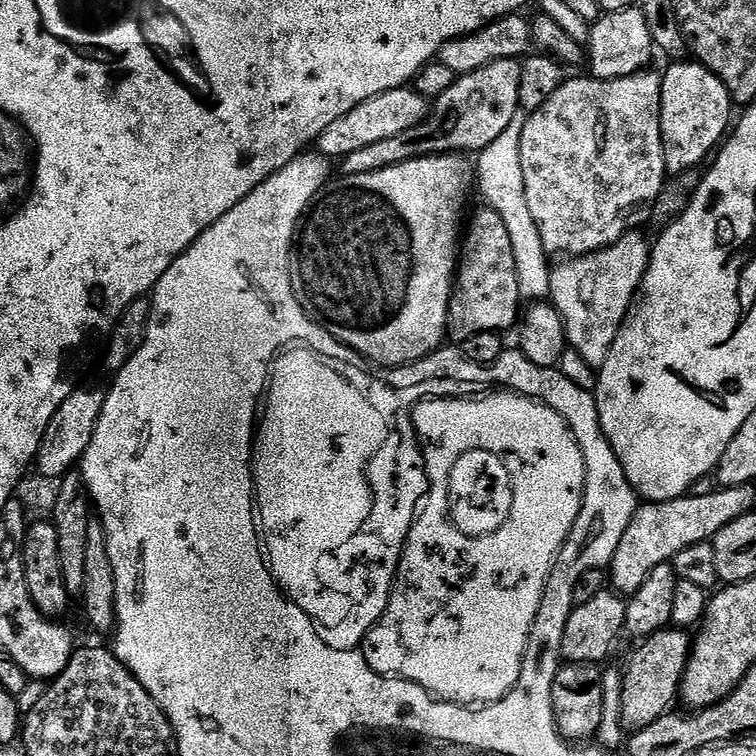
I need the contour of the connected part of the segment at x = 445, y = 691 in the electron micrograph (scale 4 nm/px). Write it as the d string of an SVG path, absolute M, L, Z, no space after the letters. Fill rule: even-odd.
M491 396L491 398L478 398L477 400L467 400L465 404L424 404L424 408L419 408L416 415L412 418L412 426L415 431L417 442L422 445L422 452L426 454L426 464L432 472L434 484L452 484L452 476L448 476L448 468L452 464L454 454L442 454L446 446L450 443L450 436L446 428L476 428L472 433L464 432L458 439L460 448L468 448L472 444L480 444L482 449L489 449L492 452L499 453L506 462L507 468L511 471L511 481L513 483L513 498L516 504L512 504L512 520L496 532L496 536L488 536L488 540L464 540L464 536L455 536L452 538L452 532L448 532L448 538L432 538L432 528L434 517L424 514L424 508L420 506L416 514L408 519L409 530L403 534L403 538L408 540L408 552L404 552L404 564L396 567L396 575L392 577L392 592L388 596L388 605L380 619L373 624L369 632L363 635L362 651L365 656L365 662L374 672L379 672L381 676L394 676L402 680L408 680L412 684L417 684L419 688L431 694L435 699L445 704L459 704L461 706L487 706L493 704L495 700L501 700L503 696L515 688L520 677L520 666L525 663L526 649L528 646L528 631L532 628L532 622L538 612L540 599L544 593L544 587L548 581L548 571L556 563L556 555L560 552L560 547L567 538L572 523L576 520L576 515L580 513L580 508L572 504L572 499L564 499L564 504L548 504L548 512L544 512L544 504L536 504L536 408L539 404L528 404L528 400L516 400L516 396ZM480 428L488 428L488 437L484 438L484 432ZM438 430L438 446L430 446L428 440L432 431Z

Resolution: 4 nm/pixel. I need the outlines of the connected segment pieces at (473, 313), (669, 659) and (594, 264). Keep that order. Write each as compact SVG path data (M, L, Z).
M480 206L472 221L469 224L467 221L458 248L452 297L448 303L447 335L451 339L453 336L456 342L462 342L479 332L504 334L507 328L517 327L521 312L522 297L516 278L516 263L505 223L493 208Z
M675 626L661 628L660 631L652 636L643 637L639 641L640 644L628 656L628 661L622 664L622 700L620 702L620 723L625 729L635 730L650 726L664 716L671 706L672 702L676 702L680 687L680 678L684 673L685 662L688 660L690 651L690 636L687 631L681 630Z
M629 230L607 248L565 259L565 264L551 269L550 303L564 324L571 351L577 352L593 370L599 370L606 362L606 354L610 354L610 346L648 268L649 255L649 241L644 241L642 233Z

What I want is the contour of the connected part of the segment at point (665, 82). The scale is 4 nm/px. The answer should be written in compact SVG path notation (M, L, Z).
M684 62L669 63L672 65L663 69L660 81L660 133L664 139L664 166L672 174L695 169L695 164L703 165L713 149L725 139L734 120L734 101L721 80L699 62L680 63Z

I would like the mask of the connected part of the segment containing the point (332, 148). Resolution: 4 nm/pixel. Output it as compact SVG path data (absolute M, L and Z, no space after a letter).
M405 86L389 92L378 94L340 118L330 122L314 140L320 155L329 158L343 158L346 154L354 154L354 150L362 150L362 146L370 146L373 142L382 142L382 138L392 138L394 134L402 134L419 124L426 115L426 100Z

